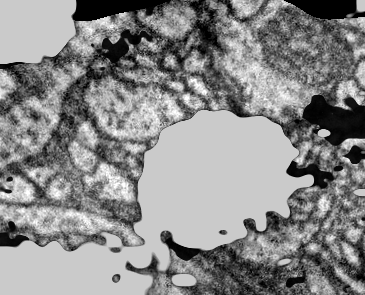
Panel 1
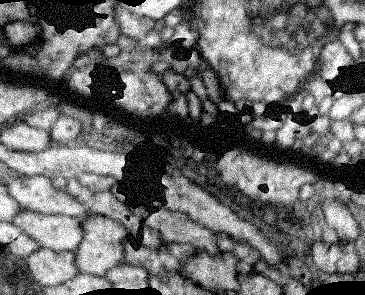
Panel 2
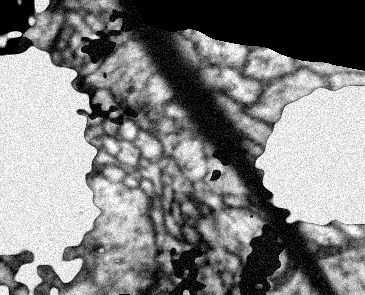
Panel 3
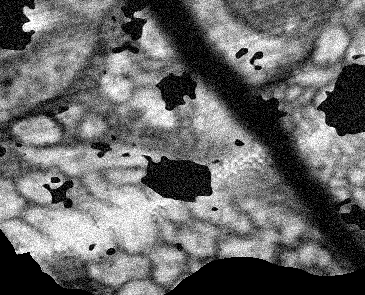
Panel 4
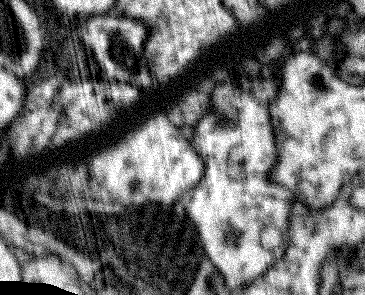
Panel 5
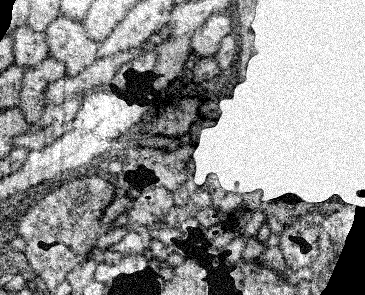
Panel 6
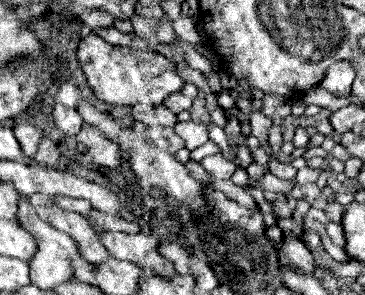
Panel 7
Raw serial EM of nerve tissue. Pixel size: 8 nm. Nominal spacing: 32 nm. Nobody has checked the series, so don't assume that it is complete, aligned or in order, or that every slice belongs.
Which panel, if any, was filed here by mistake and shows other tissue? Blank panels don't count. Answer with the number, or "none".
5

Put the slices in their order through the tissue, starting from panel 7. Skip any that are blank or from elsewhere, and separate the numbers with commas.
7, 4, 1, 2, 3, 6

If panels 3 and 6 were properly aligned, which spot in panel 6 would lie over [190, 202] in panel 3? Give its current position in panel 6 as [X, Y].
[193, 213]

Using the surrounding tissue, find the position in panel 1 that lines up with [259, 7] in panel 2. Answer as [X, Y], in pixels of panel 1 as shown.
[275, 38]

